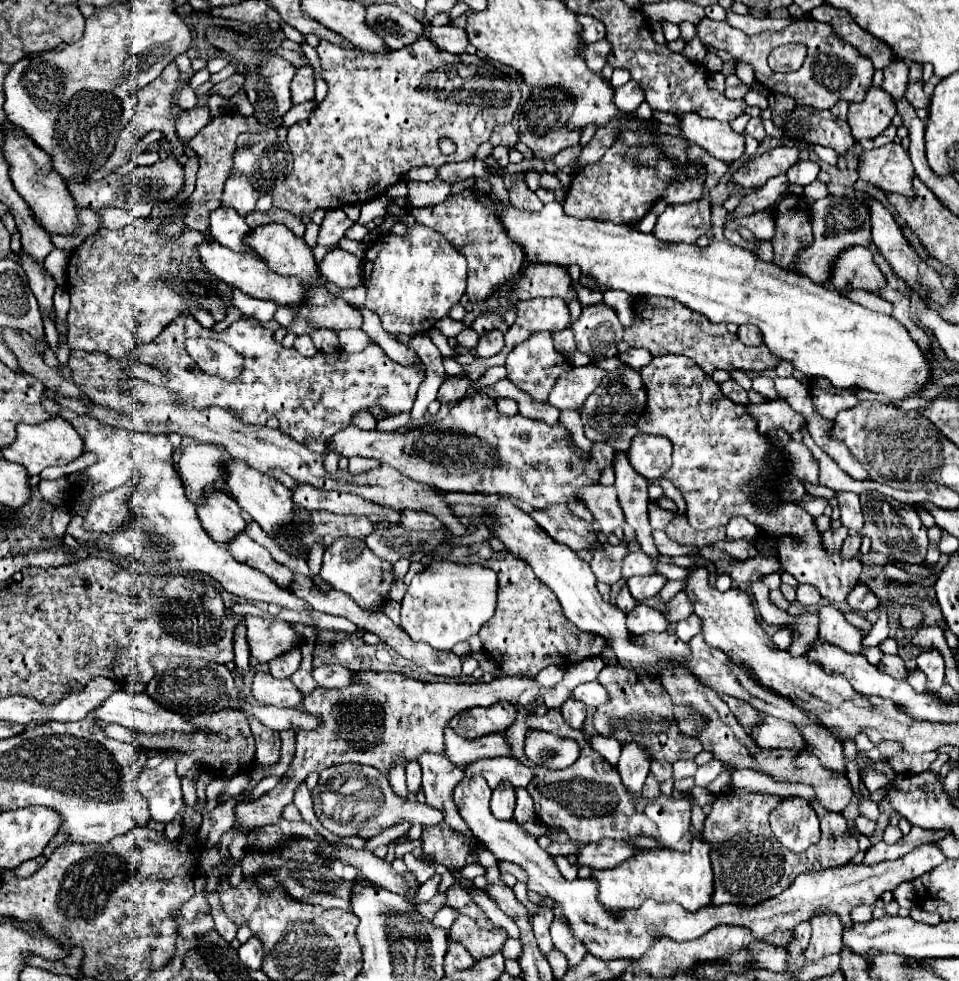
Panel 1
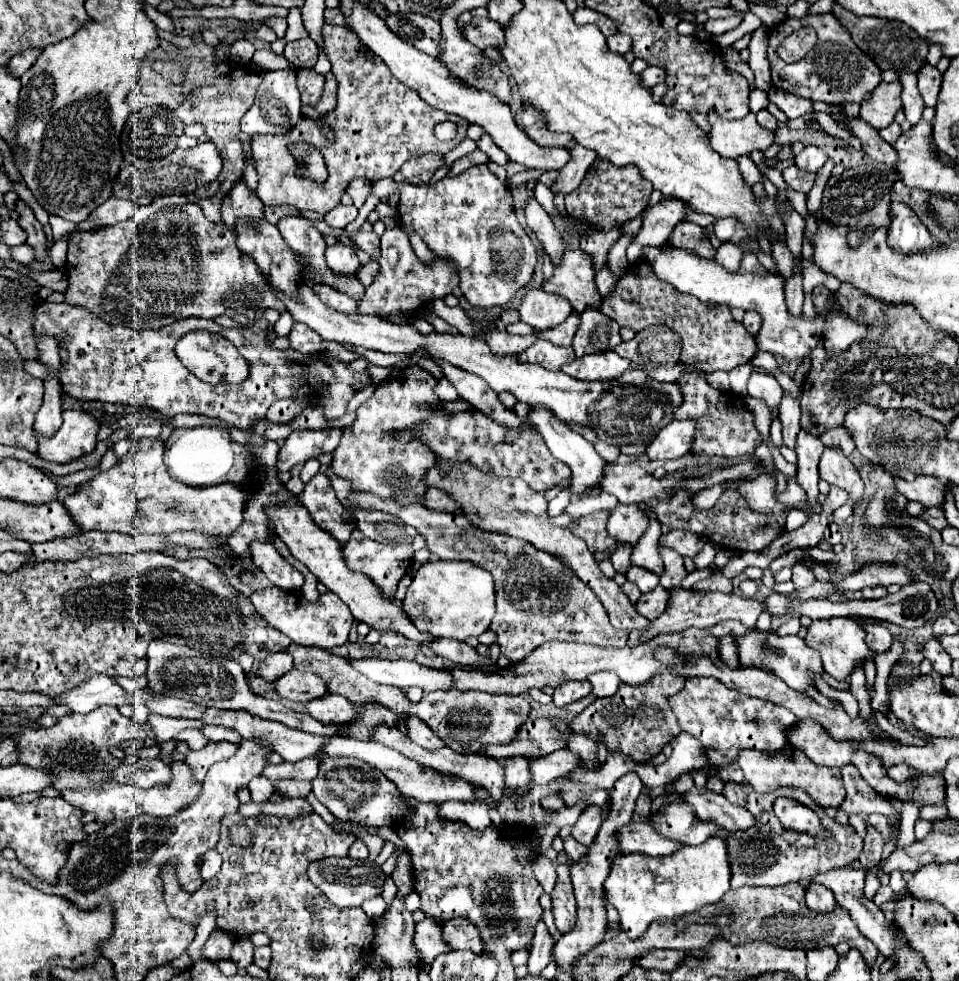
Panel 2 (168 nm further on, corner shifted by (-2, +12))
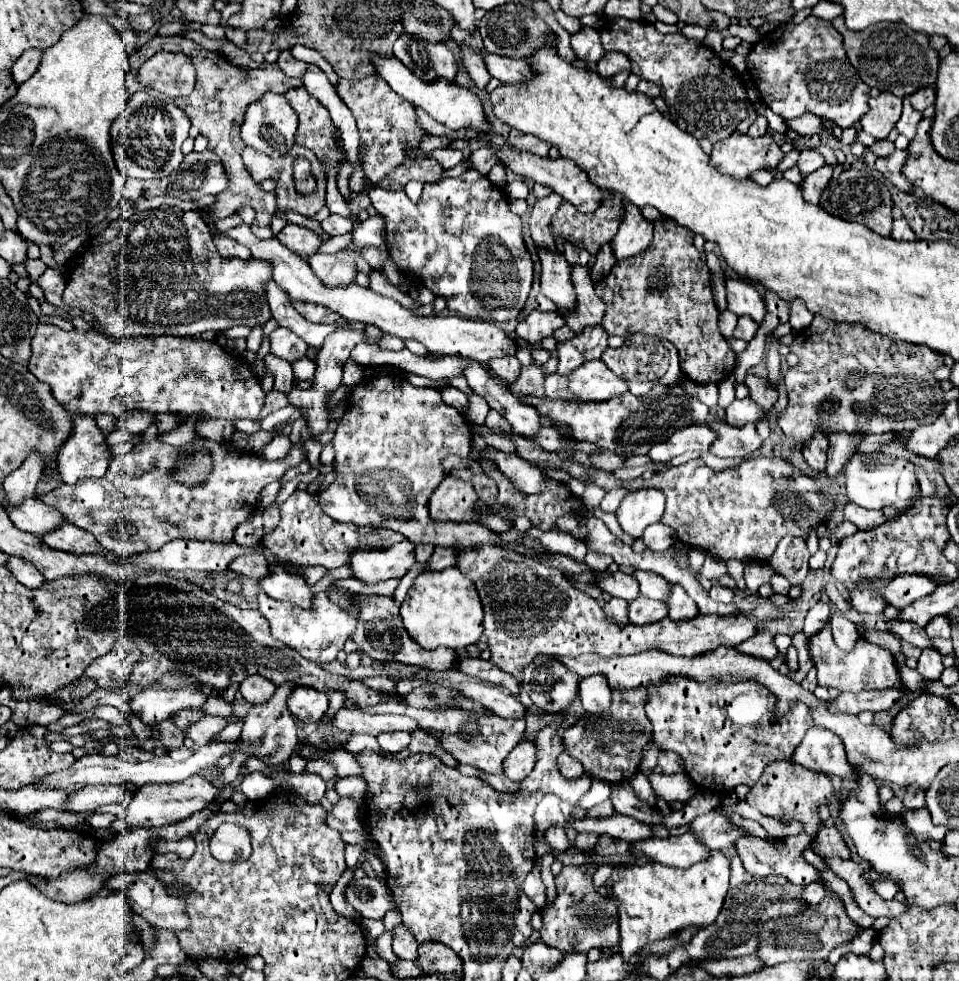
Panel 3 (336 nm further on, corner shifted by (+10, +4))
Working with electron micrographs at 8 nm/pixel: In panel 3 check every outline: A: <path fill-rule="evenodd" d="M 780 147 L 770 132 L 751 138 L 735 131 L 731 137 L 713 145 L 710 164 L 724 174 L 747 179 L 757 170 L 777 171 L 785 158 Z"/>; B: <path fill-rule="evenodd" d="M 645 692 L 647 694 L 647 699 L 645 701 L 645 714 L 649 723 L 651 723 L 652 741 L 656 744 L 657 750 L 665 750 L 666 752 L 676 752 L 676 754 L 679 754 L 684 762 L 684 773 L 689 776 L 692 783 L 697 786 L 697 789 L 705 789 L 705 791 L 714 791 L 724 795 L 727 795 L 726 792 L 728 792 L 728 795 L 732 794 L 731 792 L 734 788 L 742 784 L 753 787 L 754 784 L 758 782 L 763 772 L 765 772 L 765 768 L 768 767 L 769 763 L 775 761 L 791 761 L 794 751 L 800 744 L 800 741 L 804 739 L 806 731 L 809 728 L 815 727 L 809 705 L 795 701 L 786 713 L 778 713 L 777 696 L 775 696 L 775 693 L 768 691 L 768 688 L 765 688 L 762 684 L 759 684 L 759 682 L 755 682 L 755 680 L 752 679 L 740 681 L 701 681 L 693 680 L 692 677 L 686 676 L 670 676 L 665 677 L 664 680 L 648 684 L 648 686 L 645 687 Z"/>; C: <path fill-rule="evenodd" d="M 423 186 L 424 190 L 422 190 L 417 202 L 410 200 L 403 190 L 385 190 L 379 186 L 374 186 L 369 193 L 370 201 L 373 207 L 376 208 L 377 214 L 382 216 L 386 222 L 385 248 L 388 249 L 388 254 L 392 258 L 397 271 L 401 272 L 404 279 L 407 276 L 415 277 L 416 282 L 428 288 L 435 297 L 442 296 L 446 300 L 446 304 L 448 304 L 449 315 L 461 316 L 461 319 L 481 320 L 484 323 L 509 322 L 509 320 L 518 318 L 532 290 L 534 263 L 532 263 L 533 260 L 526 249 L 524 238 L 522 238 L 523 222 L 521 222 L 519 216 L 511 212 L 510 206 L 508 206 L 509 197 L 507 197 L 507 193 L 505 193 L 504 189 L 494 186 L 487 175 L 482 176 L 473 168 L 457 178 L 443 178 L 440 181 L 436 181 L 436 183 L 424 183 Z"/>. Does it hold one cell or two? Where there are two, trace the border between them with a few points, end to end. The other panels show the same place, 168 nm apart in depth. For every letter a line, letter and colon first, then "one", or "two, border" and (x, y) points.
A: one
B: one
C: one

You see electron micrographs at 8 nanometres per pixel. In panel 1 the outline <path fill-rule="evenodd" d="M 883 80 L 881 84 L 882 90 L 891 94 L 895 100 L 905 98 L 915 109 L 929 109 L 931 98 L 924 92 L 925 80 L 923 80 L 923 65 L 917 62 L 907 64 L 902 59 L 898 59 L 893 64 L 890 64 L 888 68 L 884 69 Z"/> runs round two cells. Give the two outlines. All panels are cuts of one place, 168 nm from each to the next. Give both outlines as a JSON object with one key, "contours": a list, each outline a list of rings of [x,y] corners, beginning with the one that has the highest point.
{"contours":[[[[898,59],[884,69],[883,80],[881,84],[883,91],[891,94],[895,100],[905,98],[907,85],[909,85],[909,65],[902,59]]],[[[917,62],[909,63],[908,65],[909,85],[907,85],[905,100],[915,109],[929,109],[931,98],[924,92],[923,65]]]]}

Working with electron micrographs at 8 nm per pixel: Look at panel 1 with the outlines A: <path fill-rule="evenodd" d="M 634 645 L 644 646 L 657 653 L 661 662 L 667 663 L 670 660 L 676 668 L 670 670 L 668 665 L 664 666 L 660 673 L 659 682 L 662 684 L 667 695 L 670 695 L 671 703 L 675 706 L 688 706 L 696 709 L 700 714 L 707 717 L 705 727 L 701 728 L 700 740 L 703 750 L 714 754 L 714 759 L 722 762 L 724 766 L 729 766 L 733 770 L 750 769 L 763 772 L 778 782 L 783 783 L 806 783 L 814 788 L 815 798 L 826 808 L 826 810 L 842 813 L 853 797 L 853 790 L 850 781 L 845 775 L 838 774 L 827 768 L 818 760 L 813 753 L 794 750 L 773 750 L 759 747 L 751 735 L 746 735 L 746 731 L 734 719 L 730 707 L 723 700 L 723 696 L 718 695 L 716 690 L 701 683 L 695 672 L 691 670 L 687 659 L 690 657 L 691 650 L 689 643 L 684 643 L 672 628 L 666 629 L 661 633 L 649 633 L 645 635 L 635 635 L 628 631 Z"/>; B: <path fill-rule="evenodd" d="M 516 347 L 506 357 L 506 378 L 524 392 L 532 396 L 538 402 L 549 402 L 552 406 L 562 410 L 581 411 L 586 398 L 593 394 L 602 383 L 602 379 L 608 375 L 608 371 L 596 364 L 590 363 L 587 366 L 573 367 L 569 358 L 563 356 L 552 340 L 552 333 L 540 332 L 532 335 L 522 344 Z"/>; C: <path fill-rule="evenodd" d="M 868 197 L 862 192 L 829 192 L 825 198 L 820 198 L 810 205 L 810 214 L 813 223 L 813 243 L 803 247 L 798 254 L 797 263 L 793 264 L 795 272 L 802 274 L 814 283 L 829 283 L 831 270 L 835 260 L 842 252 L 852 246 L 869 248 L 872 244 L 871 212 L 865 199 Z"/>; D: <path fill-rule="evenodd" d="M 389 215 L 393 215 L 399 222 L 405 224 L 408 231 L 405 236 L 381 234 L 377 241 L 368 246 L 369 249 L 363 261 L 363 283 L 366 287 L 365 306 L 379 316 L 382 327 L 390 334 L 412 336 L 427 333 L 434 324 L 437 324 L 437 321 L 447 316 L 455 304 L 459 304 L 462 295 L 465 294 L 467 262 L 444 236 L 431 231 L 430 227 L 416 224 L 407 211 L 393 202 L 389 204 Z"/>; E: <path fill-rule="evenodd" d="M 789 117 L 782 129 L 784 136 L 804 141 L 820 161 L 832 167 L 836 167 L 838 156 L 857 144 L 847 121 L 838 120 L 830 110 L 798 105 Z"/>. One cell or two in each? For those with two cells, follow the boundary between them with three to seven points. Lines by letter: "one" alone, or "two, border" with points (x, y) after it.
A: one
B: two, border (572, 366), (555, 381), (548, 394), (548, 400)
C: one
D: one
E: two, border (806, 143), (810, 141), (815, 144), (827, 145), (840, 155)

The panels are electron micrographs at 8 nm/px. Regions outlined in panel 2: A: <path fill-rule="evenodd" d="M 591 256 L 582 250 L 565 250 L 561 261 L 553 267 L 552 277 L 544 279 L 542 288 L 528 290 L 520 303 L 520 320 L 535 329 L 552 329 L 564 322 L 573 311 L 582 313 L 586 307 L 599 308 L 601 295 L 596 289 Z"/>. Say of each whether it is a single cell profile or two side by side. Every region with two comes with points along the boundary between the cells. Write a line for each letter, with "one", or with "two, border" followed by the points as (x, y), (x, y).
A: two, border (540, 289), (562, 295), (573, 310)

